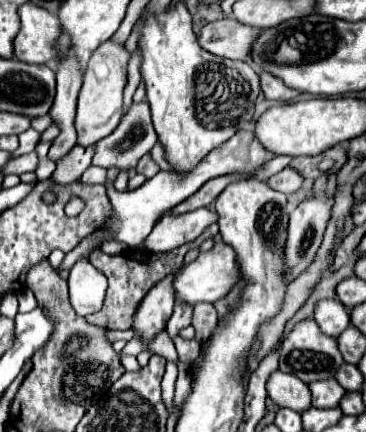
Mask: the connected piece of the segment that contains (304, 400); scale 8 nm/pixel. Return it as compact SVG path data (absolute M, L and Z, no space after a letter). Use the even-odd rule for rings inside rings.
M283 371L271 373L271 377L267 381L267 393L271 395L271 399L279 407L287 407L287 409L293 409L297 413L311 407L309 387L303 381L299 381L297 377L283 373Z

